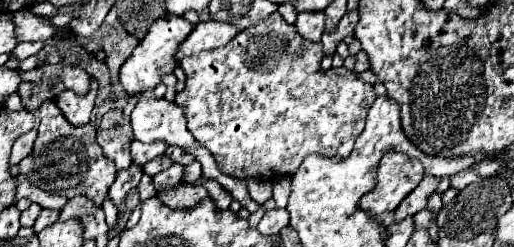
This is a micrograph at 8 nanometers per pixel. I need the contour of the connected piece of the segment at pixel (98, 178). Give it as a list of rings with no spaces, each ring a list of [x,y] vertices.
[[[44,100],[38,108],[40,126],[32,152],[18,164],[20,174],[24,174],[32,184],[48,194],[72,198],[86,196],[94,204],[102,204],[112,180],[116,178],[116,168],[104,158],[100,144],[96,142],[96,126],[92,122],[74,126],[66,120],[54,100]]]

